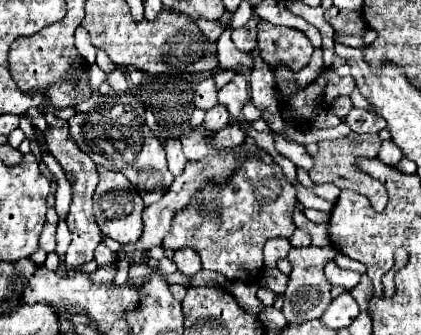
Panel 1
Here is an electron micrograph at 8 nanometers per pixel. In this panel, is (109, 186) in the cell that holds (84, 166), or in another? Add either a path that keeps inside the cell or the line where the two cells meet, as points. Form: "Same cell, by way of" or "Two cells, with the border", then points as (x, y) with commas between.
Two cells, with the border (97, 166), (99, 183), (94, 191), (93, 210), (103, 236)

